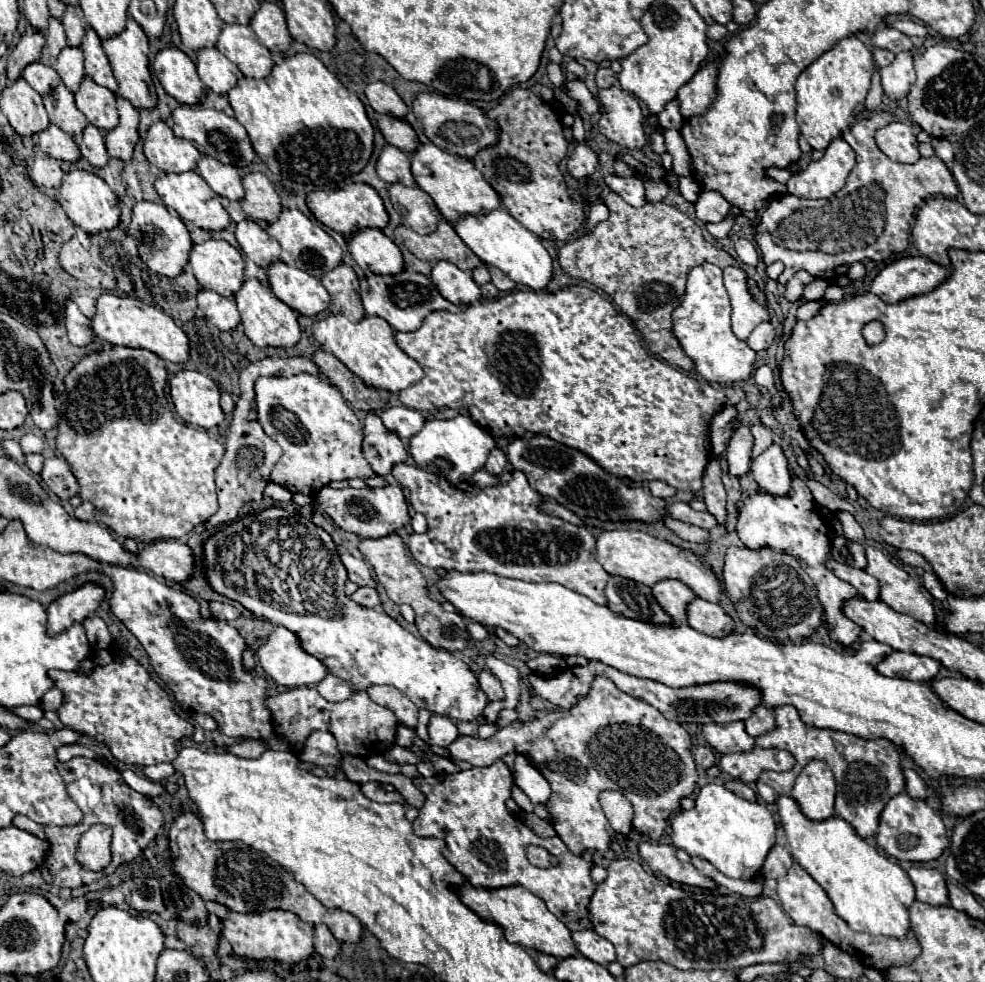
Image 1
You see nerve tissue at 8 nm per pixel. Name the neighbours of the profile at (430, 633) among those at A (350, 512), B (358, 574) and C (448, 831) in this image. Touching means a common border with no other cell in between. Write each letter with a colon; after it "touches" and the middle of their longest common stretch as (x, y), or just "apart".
A: touches (380, 537)
B: touches (370, 569)
C: apart

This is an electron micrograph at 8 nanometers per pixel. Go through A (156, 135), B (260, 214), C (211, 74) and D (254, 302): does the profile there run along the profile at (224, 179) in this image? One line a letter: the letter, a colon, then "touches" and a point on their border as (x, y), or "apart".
A: touches (197, 161)
B: touches (243, 189)
C: apart
D: apart

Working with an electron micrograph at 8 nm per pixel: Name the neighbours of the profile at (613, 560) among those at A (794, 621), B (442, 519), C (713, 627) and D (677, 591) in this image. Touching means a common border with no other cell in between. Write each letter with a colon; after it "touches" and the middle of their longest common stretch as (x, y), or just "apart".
A: touches (721, 585)
B: touches (597, 557)
C: touches (707, 600)
D: touches (677, 580)

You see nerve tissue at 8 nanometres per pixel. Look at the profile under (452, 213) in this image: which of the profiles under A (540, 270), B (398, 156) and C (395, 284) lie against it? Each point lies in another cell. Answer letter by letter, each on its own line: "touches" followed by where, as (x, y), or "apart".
A: touches (475, 214)
B: touches (410, 169)
C: apart

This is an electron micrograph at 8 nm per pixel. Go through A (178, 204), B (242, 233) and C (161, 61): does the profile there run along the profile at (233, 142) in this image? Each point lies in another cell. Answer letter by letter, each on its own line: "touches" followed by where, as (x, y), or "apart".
A: apart
B: apart
C: touches (191, 104)

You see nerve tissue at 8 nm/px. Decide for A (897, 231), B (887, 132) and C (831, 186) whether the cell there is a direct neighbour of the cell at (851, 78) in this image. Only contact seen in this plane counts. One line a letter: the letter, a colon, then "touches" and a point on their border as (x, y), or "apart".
A: touches (846, 130)
B: apart
C: touches (830, 142)

